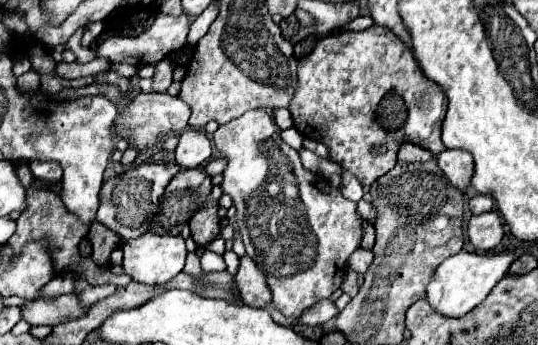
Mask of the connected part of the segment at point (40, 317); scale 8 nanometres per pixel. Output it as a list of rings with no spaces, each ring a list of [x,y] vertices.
[[[60,295],[54,299],[36,299],[22,307],[22,317],[30,325],[56,327],[82,317],[90,307],[82,307],[78,295]]]

